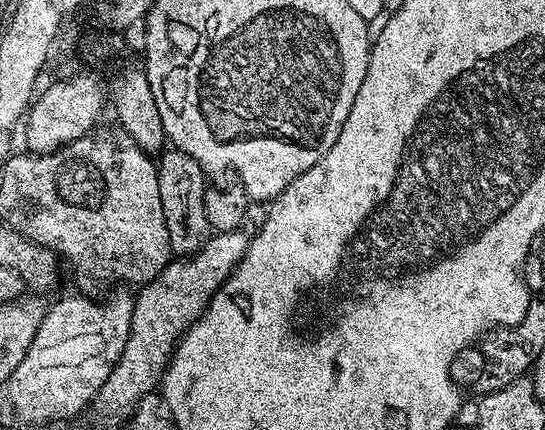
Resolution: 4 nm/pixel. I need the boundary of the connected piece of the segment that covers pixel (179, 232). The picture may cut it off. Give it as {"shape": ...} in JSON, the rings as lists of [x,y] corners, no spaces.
{"shape":[[[175,150],[159,153],[158,194],[162,194],[162,214],[166,214],[166,230],[170,246],[177,257],[192,256],[208,240],[210,229],[206,218],[204,194],[206,191],[206,173],[190,154]]]}

